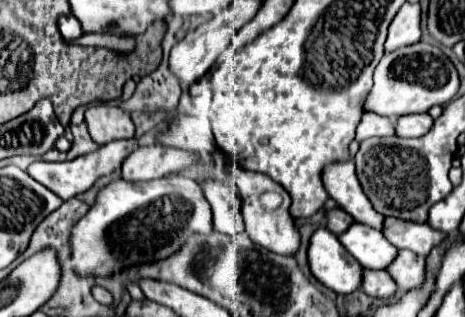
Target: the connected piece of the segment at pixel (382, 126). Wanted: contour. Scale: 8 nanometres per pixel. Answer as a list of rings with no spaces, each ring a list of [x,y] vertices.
[[[364,112],[362,120],[356,128],[356,140],[362,142],[372,136],[394,136],[394,122],[390,118]]]

